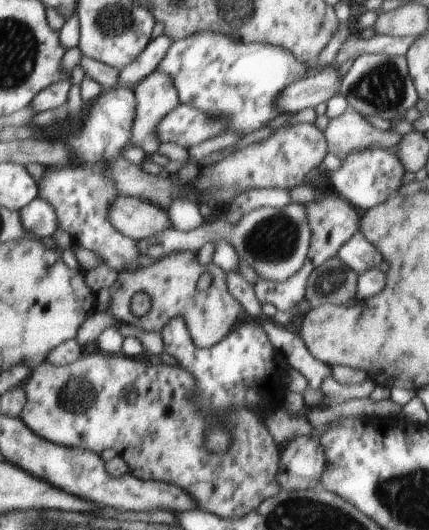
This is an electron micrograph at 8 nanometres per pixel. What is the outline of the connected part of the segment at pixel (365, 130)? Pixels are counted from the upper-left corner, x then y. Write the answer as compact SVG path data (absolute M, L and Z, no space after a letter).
M351 106L341 117L330 119L324 132L331 154L341 160L351 151L365 151L369 147L391 149L403 139L399 133L374 127Z

